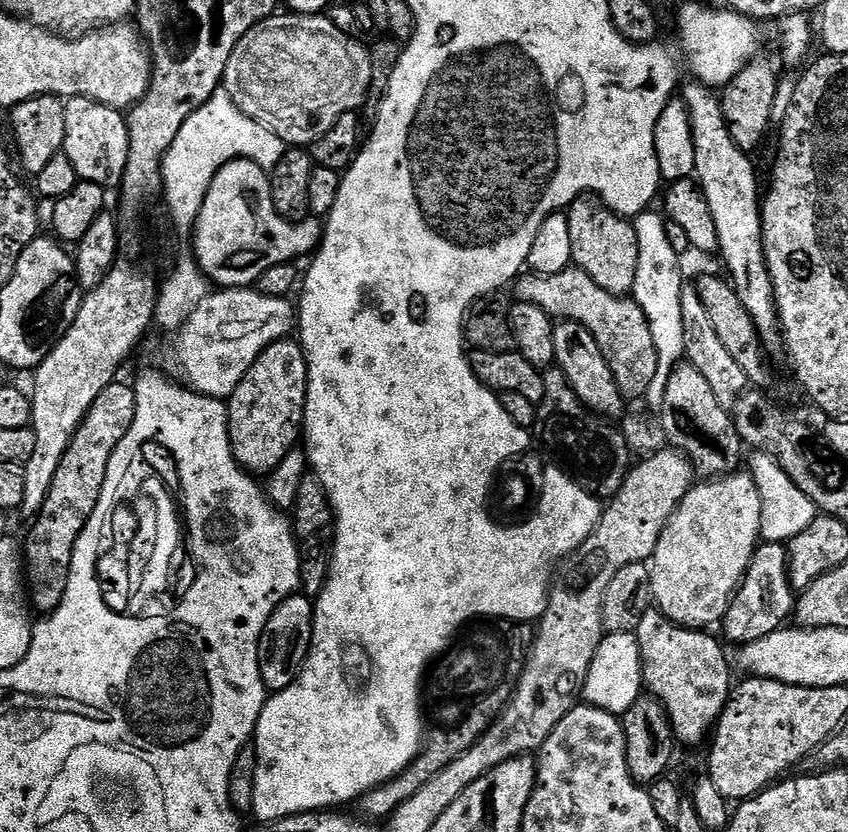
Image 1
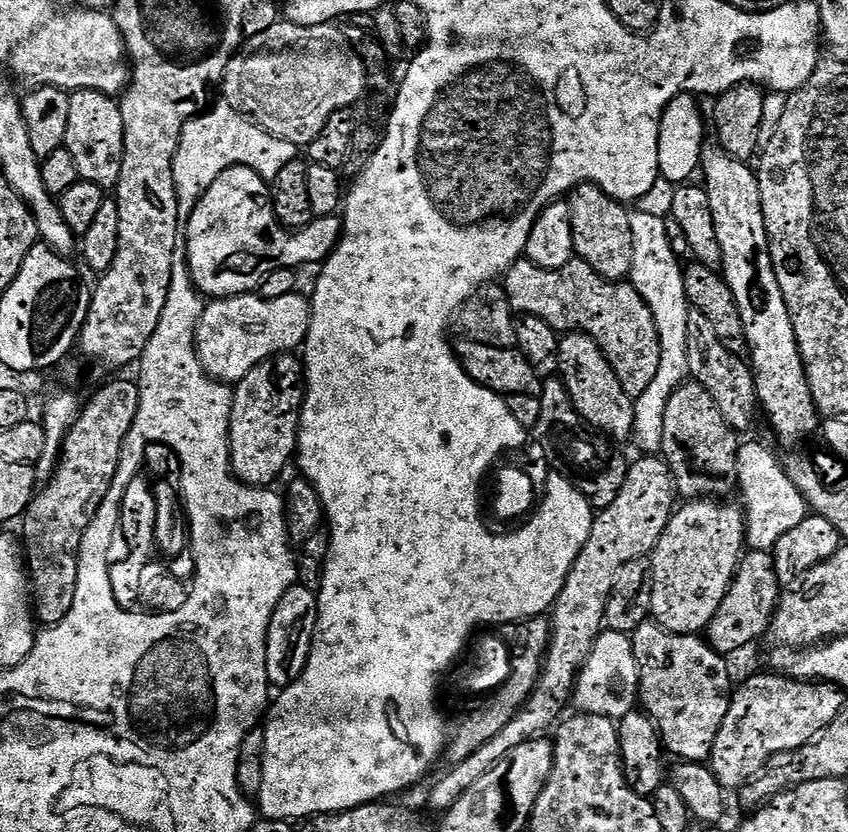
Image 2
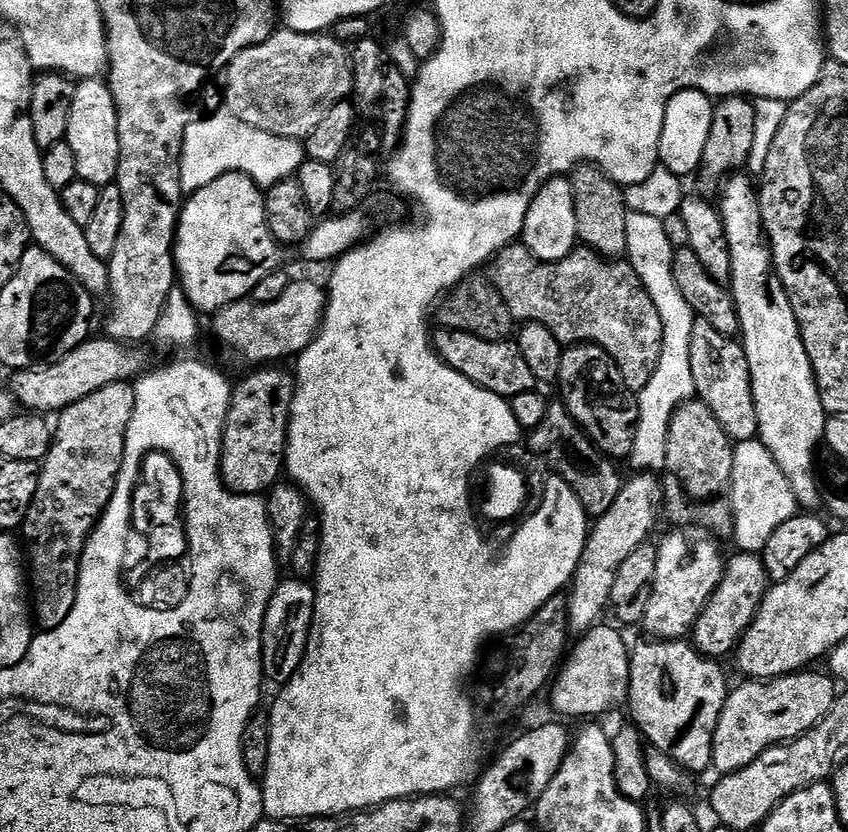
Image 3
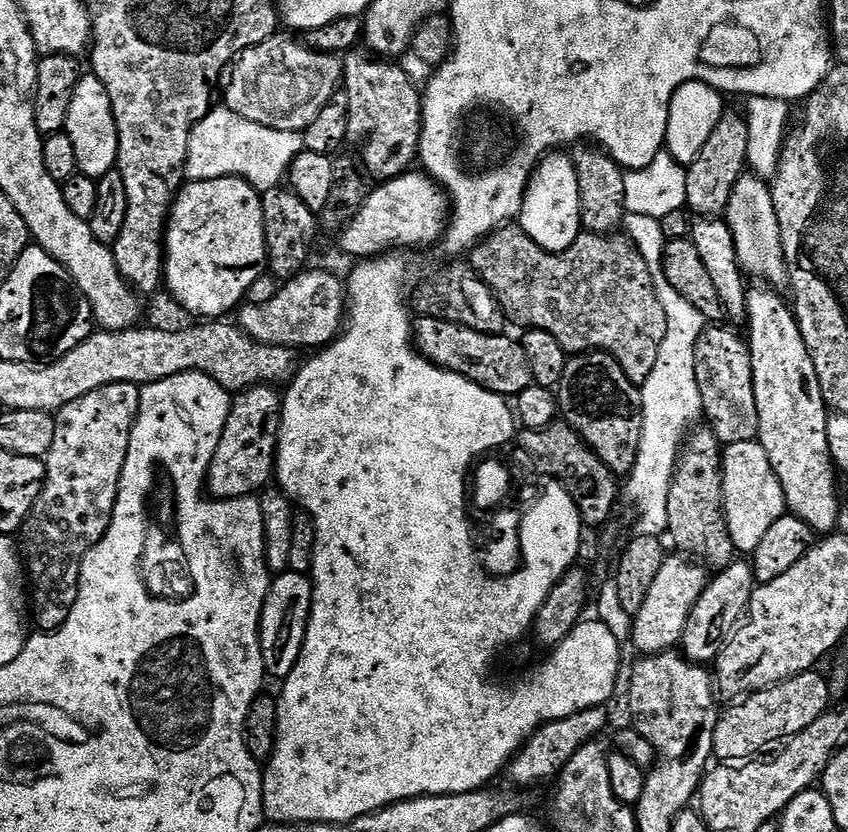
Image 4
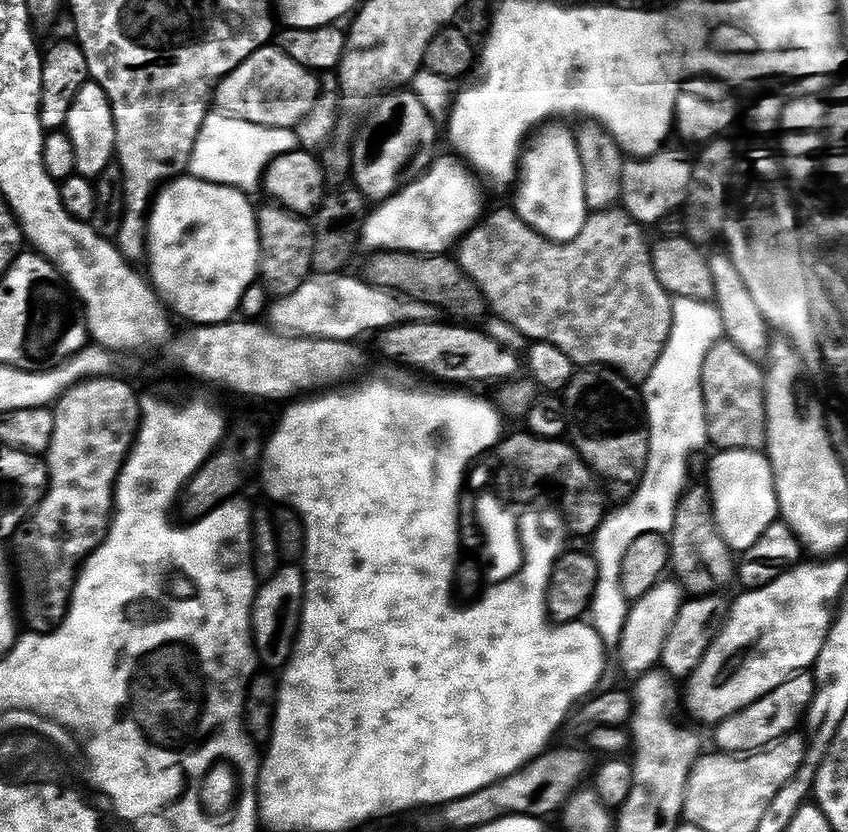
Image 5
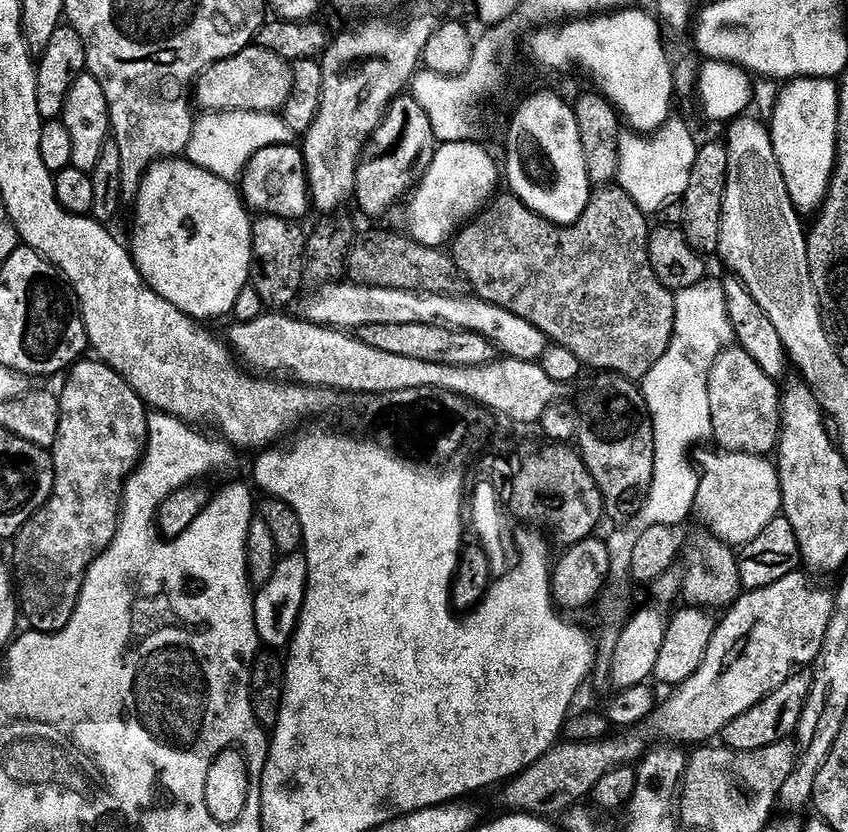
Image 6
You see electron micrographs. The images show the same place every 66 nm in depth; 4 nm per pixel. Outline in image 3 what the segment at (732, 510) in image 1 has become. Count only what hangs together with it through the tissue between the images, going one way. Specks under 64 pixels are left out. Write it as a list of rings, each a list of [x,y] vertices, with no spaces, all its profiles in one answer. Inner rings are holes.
[[[684,526],[672,530],[664,541],[659,541],[658,570],[654,574],[654,586],[650,602],[646,606],[643,627],[648,627],[653,637],[661,640],[679,640],[687,637],[696,626],[696,620],[704,612],[712,595],[724,577],[726,556],[711,540],[709,529],[704,526]]]

